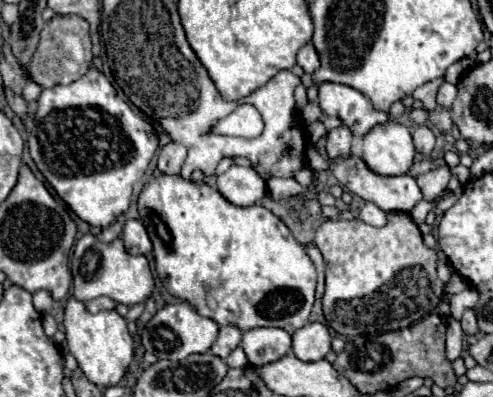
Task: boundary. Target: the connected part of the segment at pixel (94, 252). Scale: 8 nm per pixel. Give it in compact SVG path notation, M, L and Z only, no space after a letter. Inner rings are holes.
M92 234L82 236L76 242L70 258L70 272L74 278L72 296L82 302L88 302L98 296L108 296L116 304L134 306L134 304L146 302L154 290L154 278L146 256L132 256L124 252L124 244L120 238L116 238L110 244L104 244Z

